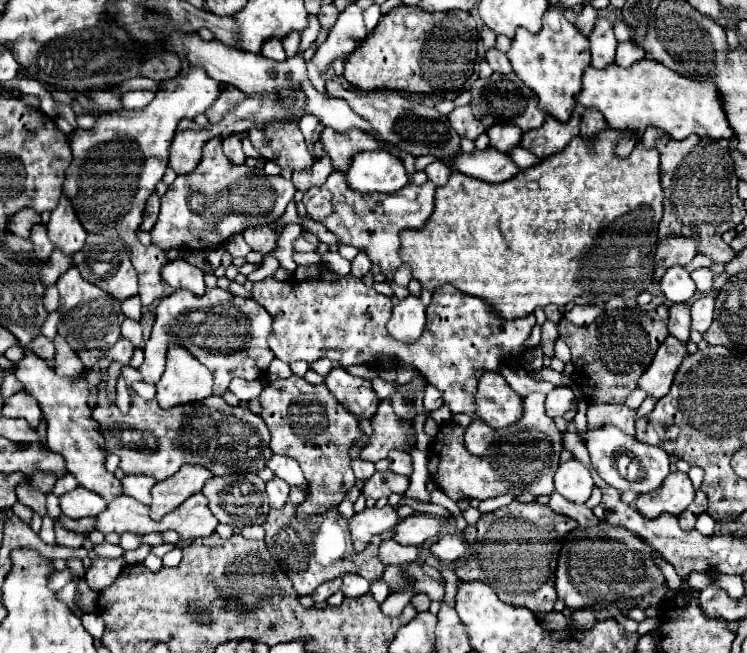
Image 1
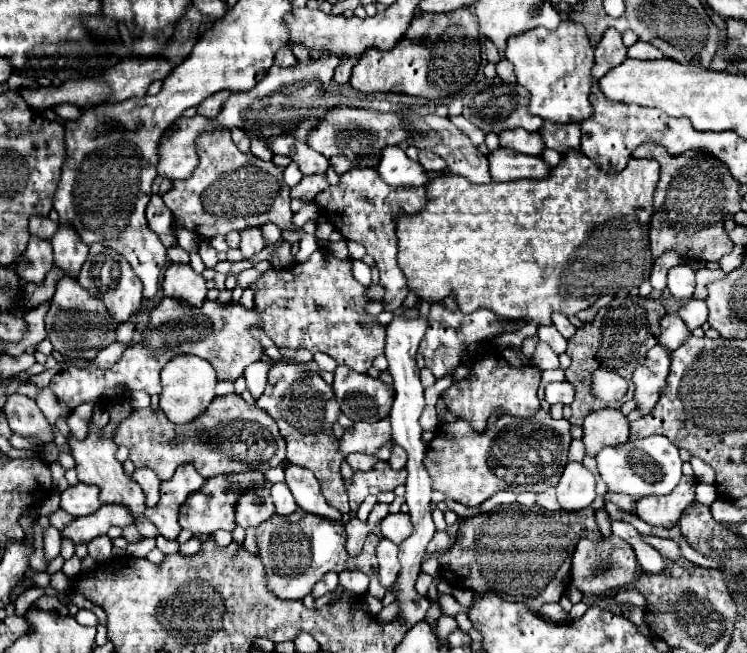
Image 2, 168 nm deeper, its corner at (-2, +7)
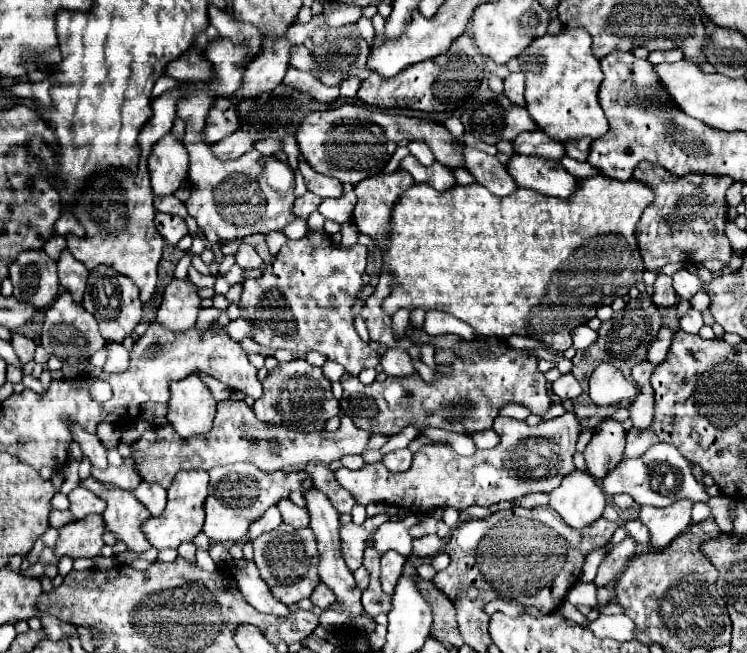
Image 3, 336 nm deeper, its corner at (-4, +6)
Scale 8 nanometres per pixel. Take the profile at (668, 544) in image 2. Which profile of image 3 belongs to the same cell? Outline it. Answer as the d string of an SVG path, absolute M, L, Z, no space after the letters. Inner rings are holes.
M629 520L629 522L625 524L625 528L627 528L627 534L629 534L635 542L639 542L639 544L649 544L649 530L643 526L643 522L639 522L639 520Z

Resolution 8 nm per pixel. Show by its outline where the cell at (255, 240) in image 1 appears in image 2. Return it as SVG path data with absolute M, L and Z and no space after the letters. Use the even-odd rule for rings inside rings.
M245 229L245 231L241 231L239 249L243 253L243 259L251 259L259 251L263 251L263 247L265 247L265 241L263 241L263 235L261 235L261 229Z

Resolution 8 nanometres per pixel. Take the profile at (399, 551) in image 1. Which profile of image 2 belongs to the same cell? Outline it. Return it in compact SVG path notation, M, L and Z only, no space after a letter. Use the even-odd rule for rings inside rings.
M381 539L377 545L377 559L379 559L379 567L377 567L379 583L389 589L397 579L399 547L389 539Z

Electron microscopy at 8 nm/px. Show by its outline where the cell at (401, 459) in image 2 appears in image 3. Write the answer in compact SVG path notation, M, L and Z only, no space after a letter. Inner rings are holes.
M405 448L405 450L395 450L383 456L383 464L391 470L391 472L405 472L411 466L413 454Z

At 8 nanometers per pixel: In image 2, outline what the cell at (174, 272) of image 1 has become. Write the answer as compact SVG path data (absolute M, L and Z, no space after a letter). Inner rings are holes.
M171 263L167 267L161 289L163 297L179 299L193 307L201 307L207 295L205 279L197 275L189 265L177 265L177 263Z

